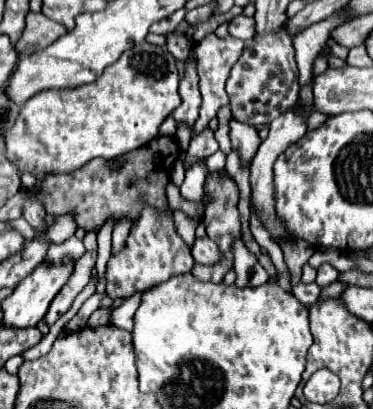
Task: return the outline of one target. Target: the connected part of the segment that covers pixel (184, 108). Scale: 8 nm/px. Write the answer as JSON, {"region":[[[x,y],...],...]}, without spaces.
{"region":[[[194,52],[188,54],[186,74],[180,80],[178,94],[180,94],[182,102],[172,112],[172,116],[176,118],[176,122],[188,122],[190,128],[192,128],[192,124],[196,122],[198,110],[200,110],[200,104],[202,104],[202,96],[200,96],[200,90],[198,90],[198,70],[196,70],[196,56],[194,56]]]}

